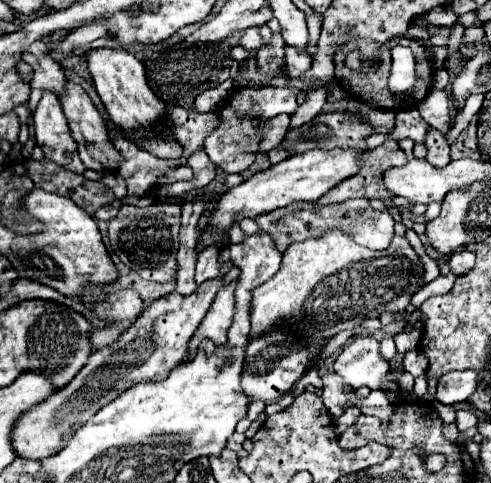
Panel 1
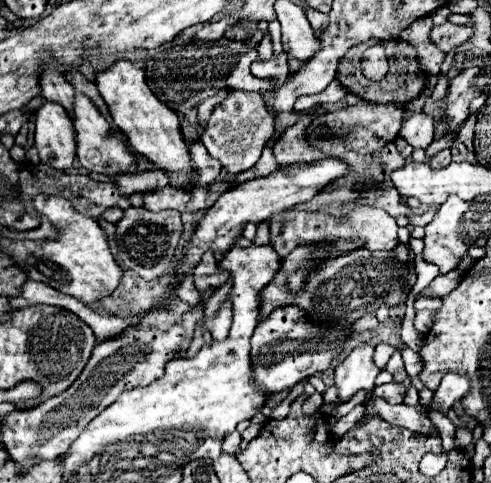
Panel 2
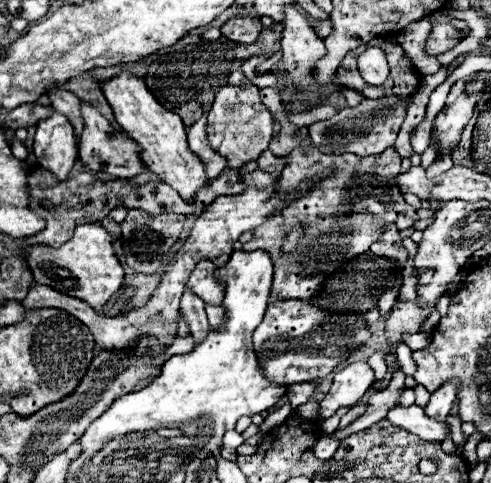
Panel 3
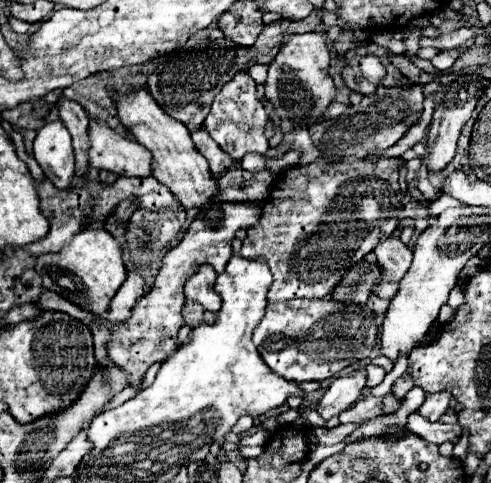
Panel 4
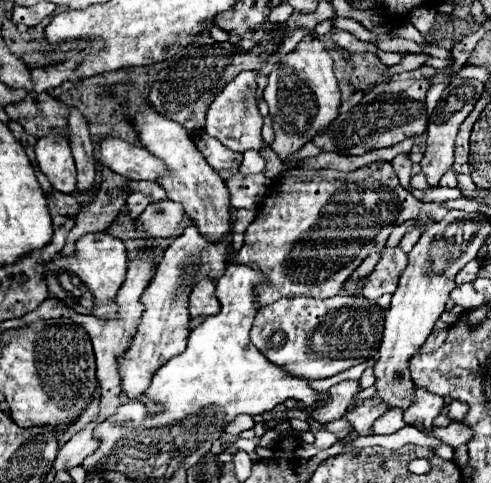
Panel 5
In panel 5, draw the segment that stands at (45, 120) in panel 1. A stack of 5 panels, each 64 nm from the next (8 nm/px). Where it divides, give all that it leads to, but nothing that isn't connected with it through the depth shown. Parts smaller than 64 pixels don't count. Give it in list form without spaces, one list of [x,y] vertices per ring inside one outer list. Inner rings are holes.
[[[50,130],[46,136],[38,138],[36,146],[36,162],[40,170],[50,180],[52,188],[58,192],[74,192],[76,190],[76,168],[70,150],[70,142],[58,130]]]

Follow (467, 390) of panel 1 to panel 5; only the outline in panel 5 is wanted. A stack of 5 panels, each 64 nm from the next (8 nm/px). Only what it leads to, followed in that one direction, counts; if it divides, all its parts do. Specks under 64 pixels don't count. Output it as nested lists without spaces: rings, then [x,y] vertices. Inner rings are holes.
[[[416,390],[416,402],[404,412],[406,424],[414,424],[420,420],[426,428],[432,426],[434,418],[442,412],[444,408],[444,398],[438,394],[430,394],[424,390]]]

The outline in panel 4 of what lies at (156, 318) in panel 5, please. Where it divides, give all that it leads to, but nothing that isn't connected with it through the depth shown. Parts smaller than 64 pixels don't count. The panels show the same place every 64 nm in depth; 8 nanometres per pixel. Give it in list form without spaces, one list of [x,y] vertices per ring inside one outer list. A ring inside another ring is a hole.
[[[220,202],[222,218],[216,222],[216,226],[208,226],[208,218],[198,214],[182,242],[164,256],[154,286],[140,298],[140,304],[132,308],[132,316],[122,324],[108,324],[108,356],[116,364],[126,368],[126,372],[130,374],[130,386],[140,386],[144,372],[154,362],[164,362],[170,354],[176,352],[178,330],[184,324],[180,312],[184,306],[186,280],[192,276],[192,272],[196,272],[200,264],[212,264],[216,272],[224,272],[232,256],[232,240],[236,238],[236,232],[242,228],[252,228],[262,216],[262,206],[264,204],[258,202]]]

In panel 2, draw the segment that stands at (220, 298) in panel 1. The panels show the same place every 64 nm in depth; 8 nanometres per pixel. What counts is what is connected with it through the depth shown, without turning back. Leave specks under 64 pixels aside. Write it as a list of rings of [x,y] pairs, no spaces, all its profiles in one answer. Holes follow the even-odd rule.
[[[226,298],[226,300],[220,304],[218,312],[216,312],[212,318],[206,318],[204,328],[212,334],[212,338],[214,338],[216,342],[222,342],[222,340],[226,340],[226,336],[228,336],[230,324],[232,324],[232,302],[230,302],[230,298]]]

